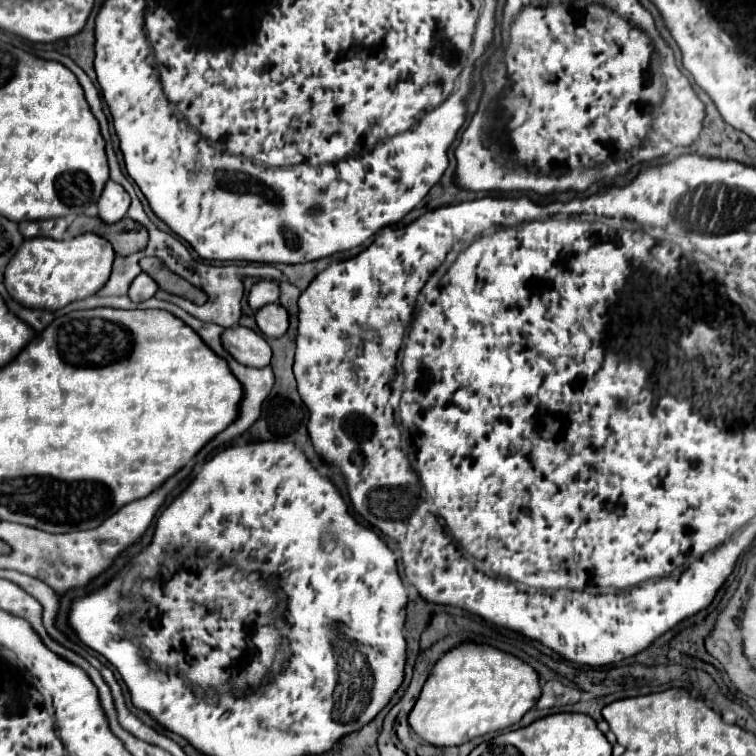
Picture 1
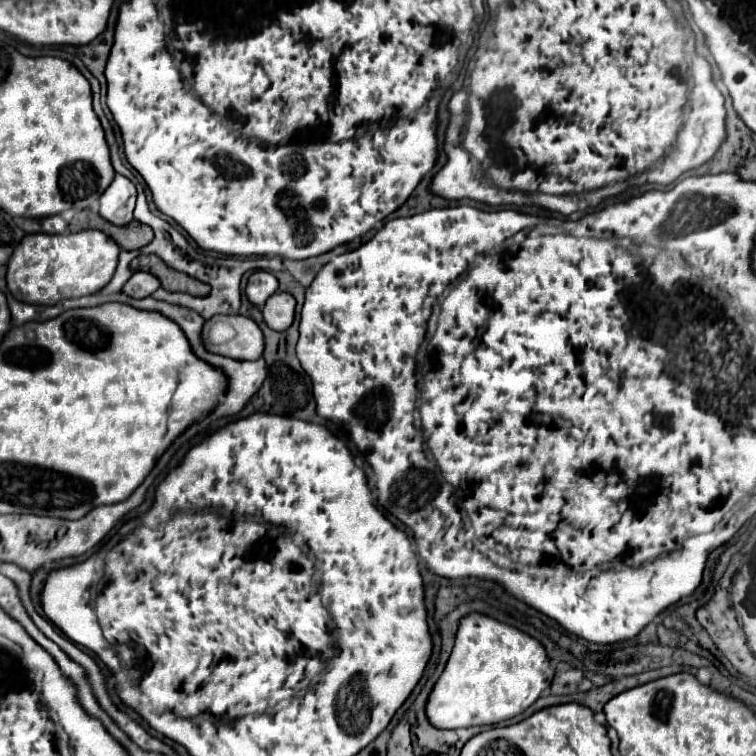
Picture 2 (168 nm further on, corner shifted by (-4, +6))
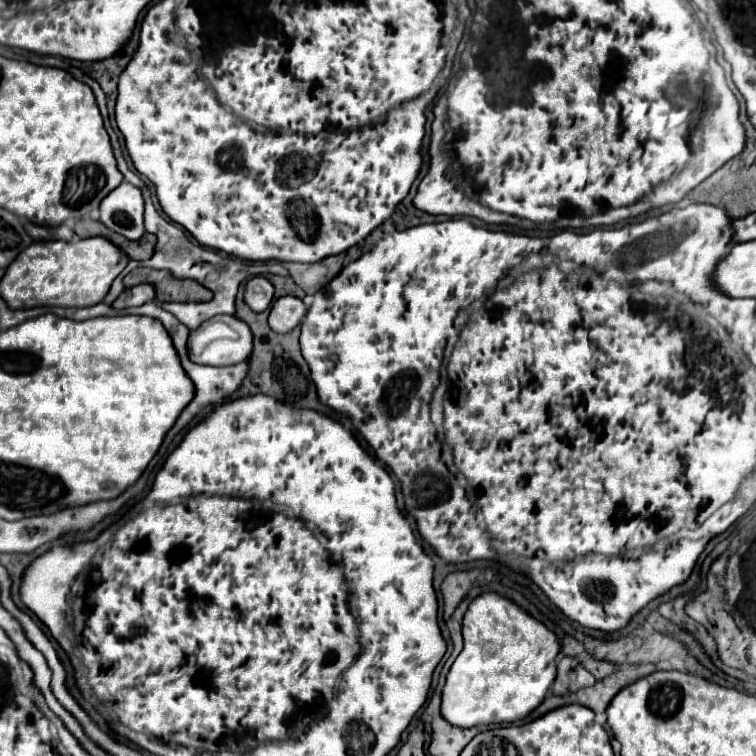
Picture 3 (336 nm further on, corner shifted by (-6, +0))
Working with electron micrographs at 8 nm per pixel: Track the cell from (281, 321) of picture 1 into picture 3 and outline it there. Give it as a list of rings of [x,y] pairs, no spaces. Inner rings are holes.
[[[293,295],[279,297],[271,307],[269,325],[275,333],[289,333],[297,325],[301,325],[305,313],[307,313],[307,305],[301,299]]]

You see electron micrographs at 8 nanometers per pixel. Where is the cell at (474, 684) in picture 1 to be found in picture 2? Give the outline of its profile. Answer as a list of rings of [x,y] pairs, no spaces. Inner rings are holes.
[[[471,613],[459,623],[453,651],[427,699],[425,715],[437,729],[497,725],[533,705],[551,679],[549,657],[539,641],[491,617]]]

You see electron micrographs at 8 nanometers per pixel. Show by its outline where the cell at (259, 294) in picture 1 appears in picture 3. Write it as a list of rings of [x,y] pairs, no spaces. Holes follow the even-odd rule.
[[[253,277],[245,285],[245,303],[255,311],[263,313],[273,301],[273,285],[265,277]]]

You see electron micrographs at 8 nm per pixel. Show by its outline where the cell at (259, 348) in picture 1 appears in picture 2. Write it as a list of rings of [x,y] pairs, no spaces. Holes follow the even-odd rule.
[[[217,315],[205,321],[201,337],[209,351],[239,361],[257,361],[265,351],[259,325],[243,315]]]

